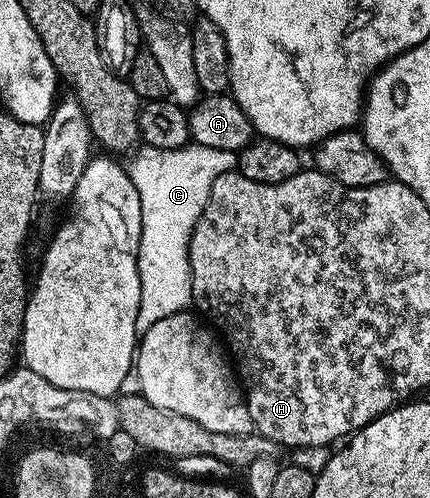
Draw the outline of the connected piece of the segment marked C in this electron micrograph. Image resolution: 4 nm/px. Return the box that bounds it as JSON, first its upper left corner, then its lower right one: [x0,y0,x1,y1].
[129,143,236,335]

